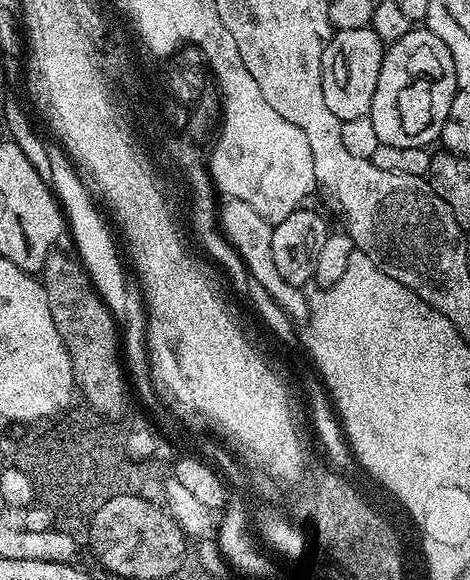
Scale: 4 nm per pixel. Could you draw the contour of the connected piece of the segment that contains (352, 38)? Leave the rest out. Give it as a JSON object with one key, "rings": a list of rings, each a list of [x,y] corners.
{"rings":[[[372,26],[363,28],[347,28],[334,33],[325,45],[323,52],[323,68],[321,79],[323,80],[323,100],[327,100],[327,108],[335,112],[340,122],[364,118],[371,108],[371,100],[375,100],[375,88],[379,84],[379,68],[385,59],[386,43],[381,41],[380,36],[374,32]]]}

